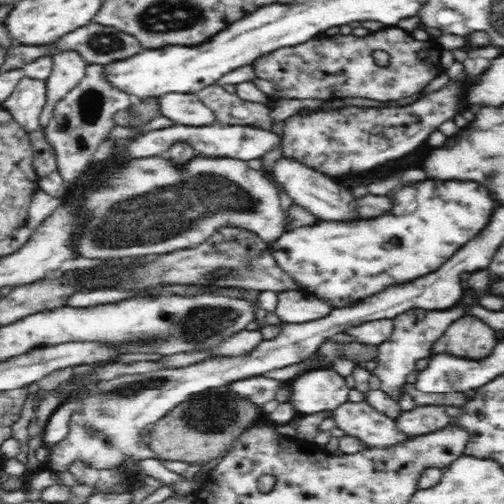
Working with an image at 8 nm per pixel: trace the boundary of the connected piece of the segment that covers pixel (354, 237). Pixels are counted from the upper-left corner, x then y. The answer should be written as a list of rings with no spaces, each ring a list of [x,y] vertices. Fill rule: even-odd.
[[[420,182],[398,192],[394,210],[382,218],[378,216],[378,220],[360,220],[360,224],[323,221],[314,228],[283,231],[265,247],[280,268],[308,287],[309,294],[326,296],[330,305],[344,304],[378,292],[388,284],[428,274],[446,262],[458,246],[464,246],[488,224],[494,202],[484,192],[484,188],[466,182]],[[393,237],[400,239],[400,246],[390,243]]]

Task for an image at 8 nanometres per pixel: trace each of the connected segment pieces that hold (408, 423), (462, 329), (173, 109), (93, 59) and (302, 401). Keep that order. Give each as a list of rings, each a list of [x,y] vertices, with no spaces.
[[[424,405],[402,412],[395,418],[395,431],[405,438],[414,438],[448,426],[450,416],[441,406]]]
[[[462,316],[450,324],[444,336],[430,348],[429,358],[438,354],[450,354],[458,358],[484,358],[494,348],[494,329],[474,316]]]
[[[168,92],[155,102],[158,115],[167,116],[177,124],[200,127],[217,123],[214,111],[196,93]]]
[[[91,23],[66,36],[58,46],[61,49],[76,50],[87,60],[89,66],[130,59],[145,50],[140,40],[131,34]]]
[[[314,370],[298,374],[292,382],[291,405],[301,416],[330,414],[348,402],[350,389],[343,376],[332,370]]]

